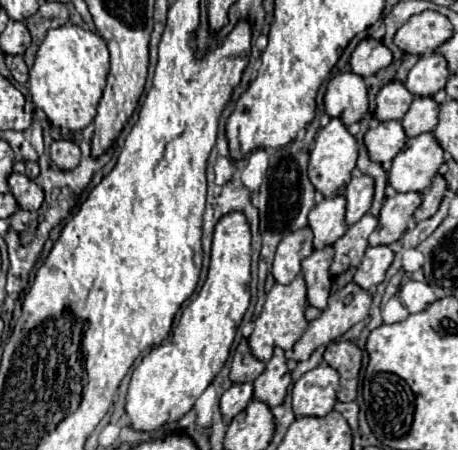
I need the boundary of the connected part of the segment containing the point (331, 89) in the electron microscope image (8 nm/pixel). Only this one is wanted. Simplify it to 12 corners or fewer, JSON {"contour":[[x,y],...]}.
{"contour":[[353,72],[331,78],[323,100],[347,128],[369,108],[367,86]]}

